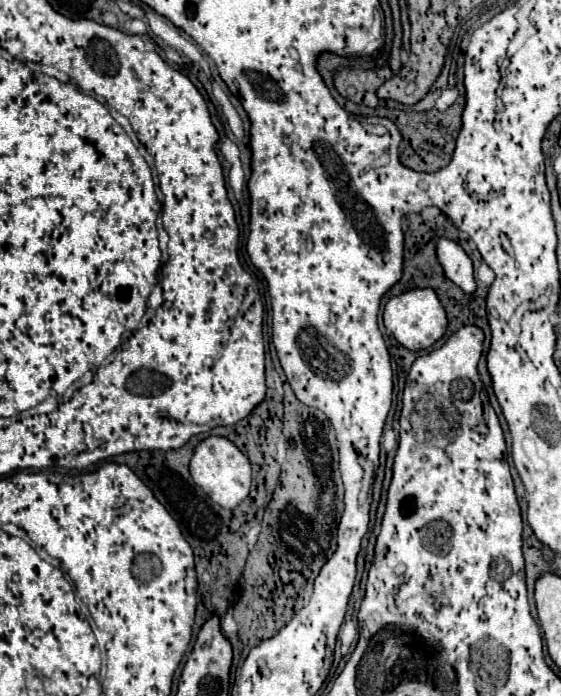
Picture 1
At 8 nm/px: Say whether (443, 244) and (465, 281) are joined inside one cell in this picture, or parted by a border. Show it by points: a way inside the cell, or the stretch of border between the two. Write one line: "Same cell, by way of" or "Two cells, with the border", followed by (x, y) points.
Same cell, by way of (464, 265)

